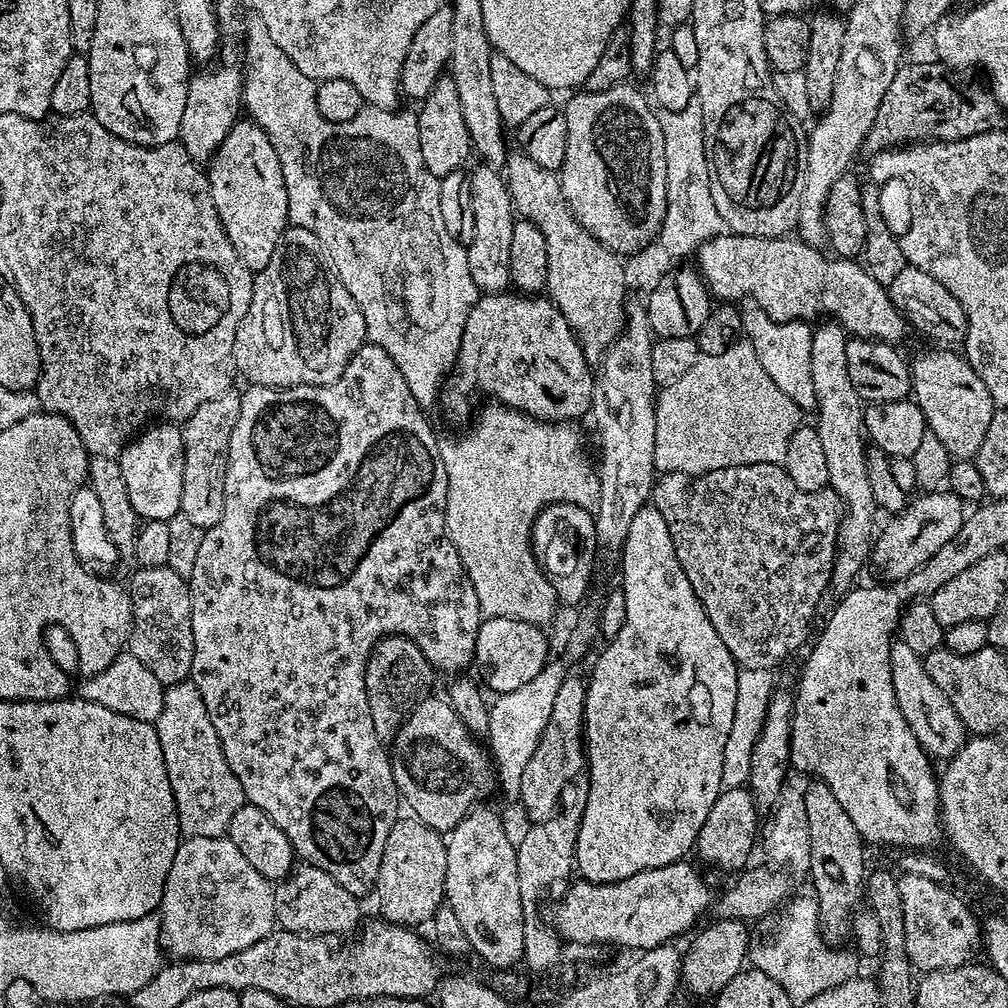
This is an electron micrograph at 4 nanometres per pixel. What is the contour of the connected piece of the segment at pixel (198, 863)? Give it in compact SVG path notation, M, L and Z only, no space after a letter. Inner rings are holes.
M189 836L181 839L174 854L174 863L170 865L170 874L166 874L166 886L158 909L163 951L181 961L204 960L225 958L228 954L238 954L239 951L254 946L277 927L272 889L270 881L258 874L258 870L254 870L250 862L246 862L242 850L238 850L232 840L224 836Z

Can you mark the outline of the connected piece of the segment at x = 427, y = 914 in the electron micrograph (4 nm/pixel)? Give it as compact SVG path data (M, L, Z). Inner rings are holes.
M397 818L386 837L386 850L374 889L380 895L379 915L390 923L405 926L426 925L445 903L446 840L441 833L415 818Z

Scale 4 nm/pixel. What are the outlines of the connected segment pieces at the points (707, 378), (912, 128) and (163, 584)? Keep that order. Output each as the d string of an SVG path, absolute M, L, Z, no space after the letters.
M737 342L717 356L701 355L694 367L678 382L660 388L656 398L656 429L654 430L655 467L661 473L681 472L687 476L701 476L710 470L722 470L726 466L743 464L783 465L786 446L801 427L802 409L796 405L762 370L754 346Z
M939 62L932 64L901 63L894 82L878 106L878 118L866 134L863 151L868 154L886 152L895 146L911 146L925 142L945 144L951 140L974 138L978 134L998 132L1005 127L1006 109L997 102L987 87L972 84L968 92L951 84L953 69Z
M170 567L135 569L132 581L126 584L132 600L132 631L128 634L127 651L151 671L165 686L189 679L194 662L194 634L192 633L192 595L185 577L174 574Z

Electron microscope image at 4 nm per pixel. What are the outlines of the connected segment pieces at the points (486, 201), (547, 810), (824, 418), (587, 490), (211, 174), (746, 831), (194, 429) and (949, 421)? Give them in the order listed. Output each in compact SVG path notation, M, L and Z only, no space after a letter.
M480 162L477 165L477 168L471 169L470 172L470 195L474 198L474 238L466 246L470 262L470 278L474 278L474 286L481 293L495 294L505 291L512 282L510 278L510 241L514 235L517 217L514 215L508 184L503 175L491 164Z
M570 674L559 687L555 696L554 710L542 732L537 749L526 764L521 782L519 803L528 811L529 821L548 821L557 814L560 795L586 768L586 745L584 742L584 707L586 706L585 677Z
M824 322L819 327L813 331L810 342L810 374L814 377L816 395L814 427L818 438L822 438L822 450L826 454L828 487L833 488L844 503L844 520L840 523L836 539L836 561L831 583L833 589L837 588L837 593L843 594L857 583L856 575L863 570L864 564L866 568L869 563L874 543L872 515L877 514L878 507L866 470L865 405L858 390L854 390L854 382L850 382L850 370L846 370L849 337L844 327L835 322Z
M488 402L478 416L479 412L475 417L476 428L469 427L468 436L460 436L457 440L445 439L440 446L448 487L448 537L462 558L485 617L509 616L544 626L558 609L558 601L552 583L532 551L532 523L546 506L576 504L579 508L591 509L598 504L600 480L594 471L594 460L588 457L584 440L571 423L534 420L517 408L508 408L499 402Z
M241 118L222 138L222 146L212 155L206 164L208 189L210 198L214 198L214 210L218 210L218 218L222 222L222 230L226 230L226 238L230 238L230 246L234 246L234 254L242 258L242 262L252 273L262 271L270 263L274 254L274 246L282 238L285 228L289 227L288 199L286 198L286 178L282 178L282 162L280 156L274 154L274 146L270 146L270 138L251 118Z
M747 787L724 788L714 806L710 806L710 814L706 814L702 830L698 830L694 852L695 855L700 855L699 863L709 864L712 868L725 868L726 871L732 872L731 874L739 873L749 863L747 860L752 847L758 844L758 833L761 828L760 816L756 811L756 797Z
M229 390L202 402L188 420L183 421L184 465L182 466L182 502L180 512L191 518L198 527L210 529L222 518L224 509L224 487L226 486L226 466L230 450L230 434L238 423L240 392Z
M944 346L928 347L932 348L918 353L914 358L911 357L911 395L926 418L929 432L938 434L938 439L942 441L942 446L946 446L948 453L958 460L971 460L978 454L982 446L982 438L986 438L986 429L990 426L990 418L998 411L997 406L990 398L990 390L986 390L986 382L978 378L978 374L959 351L949 350Z

